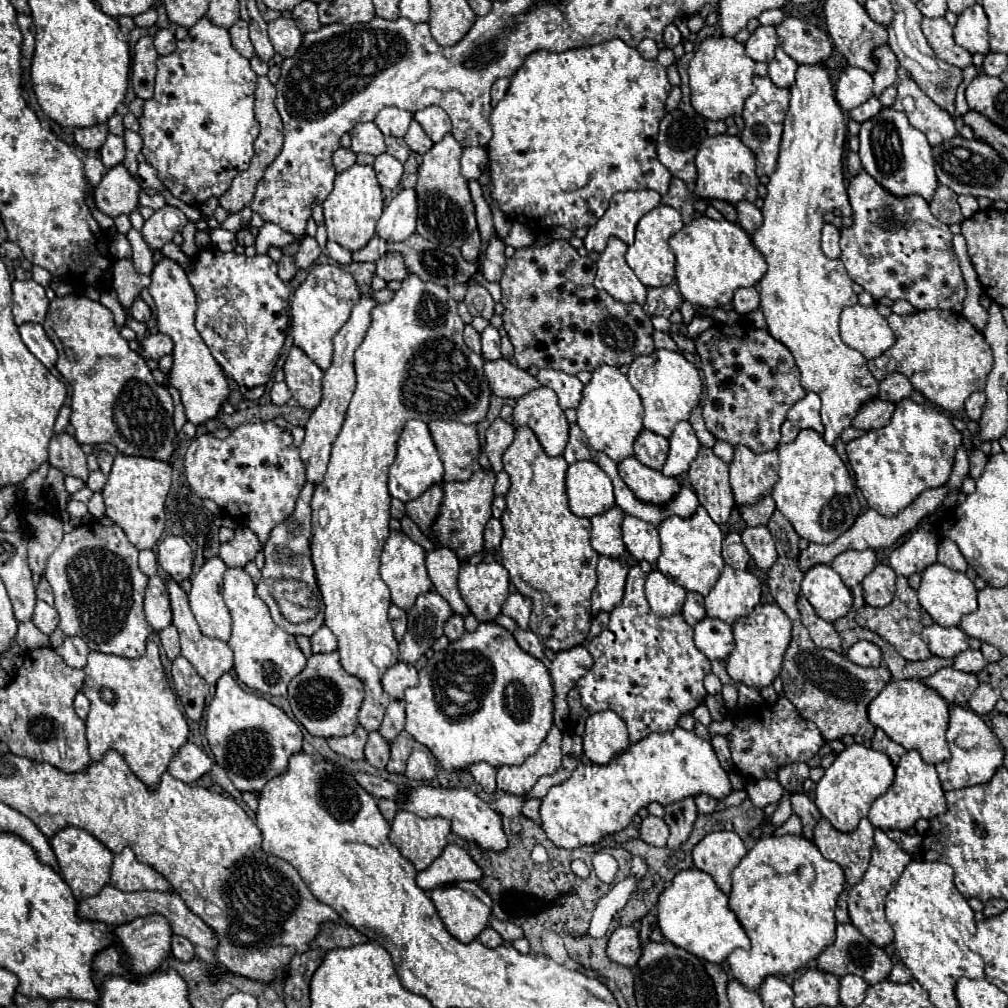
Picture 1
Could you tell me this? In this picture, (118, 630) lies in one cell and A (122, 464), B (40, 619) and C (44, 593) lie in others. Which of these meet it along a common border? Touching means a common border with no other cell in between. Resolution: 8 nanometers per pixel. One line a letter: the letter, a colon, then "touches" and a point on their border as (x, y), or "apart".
A: touches (126, 537)
B: touches (58, 615)
C: touches (50, 588)

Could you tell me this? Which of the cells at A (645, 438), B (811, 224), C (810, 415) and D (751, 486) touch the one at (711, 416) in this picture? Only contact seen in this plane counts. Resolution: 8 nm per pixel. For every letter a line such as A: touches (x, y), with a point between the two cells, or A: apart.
A: apart
B: touches (792, 356)
C: touches (794, 404)
D: touches (752, 450)

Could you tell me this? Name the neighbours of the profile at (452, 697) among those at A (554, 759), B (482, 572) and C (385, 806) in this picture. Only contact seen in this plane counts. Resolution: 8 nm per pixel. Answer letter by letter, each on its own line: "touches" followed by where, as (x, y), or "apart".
A: touches (530, 755)
B: touches (487, 621)
C: apart

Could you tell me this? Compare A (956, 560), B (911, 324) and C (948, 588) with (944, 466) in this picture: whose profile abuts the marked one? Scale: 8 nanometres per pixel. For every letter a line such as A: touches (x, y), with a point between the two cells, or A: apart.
A: apart
B: touches (939, 408)
C: apart

